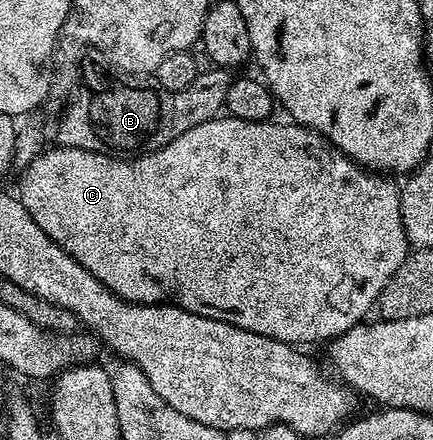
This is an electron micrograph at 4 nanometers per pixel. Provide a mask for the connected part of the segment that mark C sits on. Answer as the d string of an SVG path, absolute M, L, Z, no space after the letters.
M216 116L205 124L197 124L197 128L189 128L189 132L181 132L177 140L159 150L148 150L146 154L128 158L56 145L55 150L47 148L40 152L22 171L23 179L19 182L17 197L29 216L37 220L45 236L52 238L66 254L77 260L77 264L81 264L81 268L93 272L93 276L97 276L105 288L126 302L141 302L145 306L170 303L197 316L228 322L278 342L327 344L332 338L349 332L349 328L358 326L370 315L367 314L370 310L372 313L385 284L389 284L393 272L401 268L408 256L409 243L399 203L401 190L398 185L386 182L391 181L386 177L352 162L316 130L287 120L275 121L250 122L230 116Z

